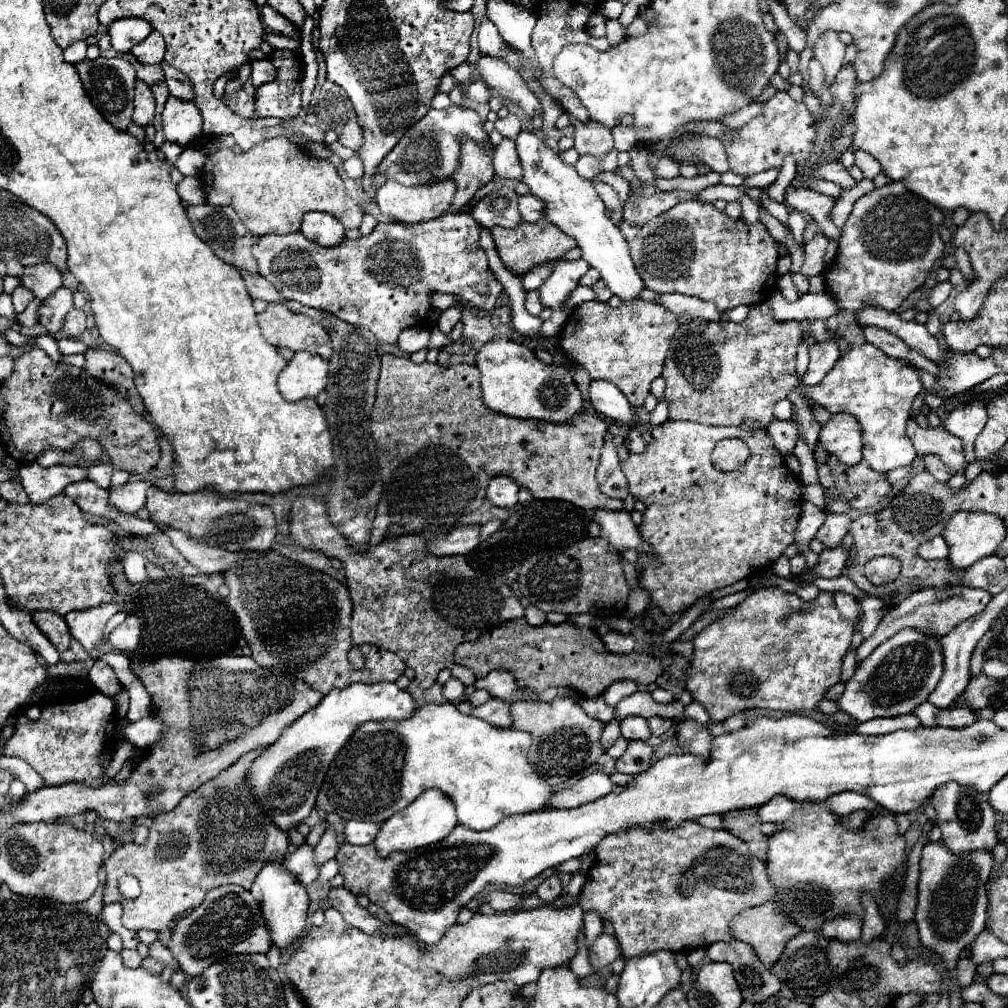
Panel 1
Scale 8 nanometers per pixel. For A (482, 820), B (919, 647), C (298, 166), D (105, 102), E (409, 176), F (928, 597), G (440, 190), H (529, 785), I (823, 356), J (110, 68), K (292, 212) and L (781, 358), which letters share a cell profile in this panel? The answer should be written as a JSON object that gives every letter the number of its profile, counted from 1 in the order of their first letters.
{"A":1,"B":2,"C":3,"D":4,"E":5,"F":6,"G":7,"H":1,"I":8,"J":4,"K":3,"L":9}

